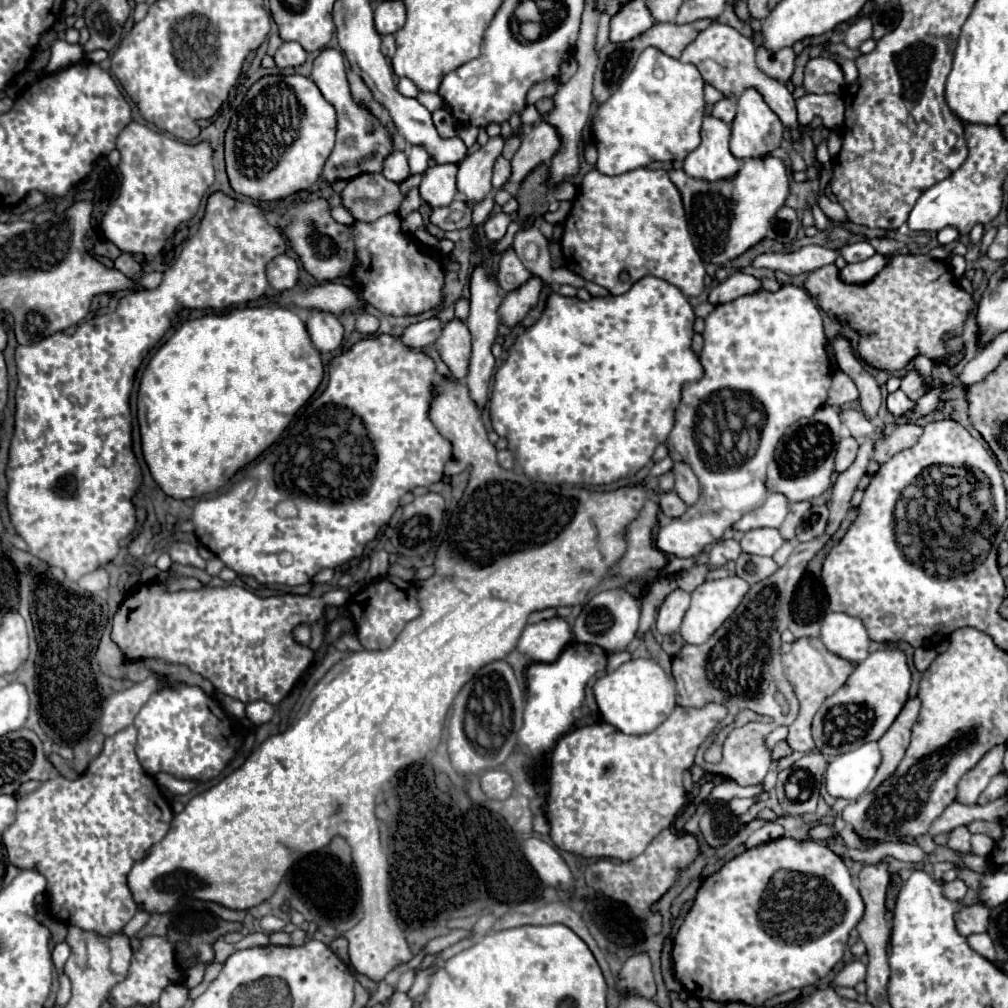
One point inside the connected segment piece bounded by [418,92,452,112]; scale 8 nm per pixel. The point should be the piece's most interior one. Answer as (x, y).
(428, 100)

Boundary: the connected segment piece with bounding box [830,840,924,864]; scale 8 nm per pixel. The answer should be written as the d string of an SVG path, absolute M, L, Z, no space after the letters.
M830 840L830 848L838 854L838 856L850 856L852 860L858 860L858 862L876 862L880 858L886 858L886 856L892 856L892 858L898 858L902 862L920 862L924 858L924 850L916 844L908 844L908 842L888 842L888 844L880 844L878 848L874 850L868 850L868 852L862 852L862 850L852 850L848 846L840 846L836 844L834 840Z

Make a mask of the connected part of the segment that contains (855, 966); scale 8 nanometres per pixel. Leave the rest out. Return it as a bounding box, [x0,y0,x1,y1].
[830,962,866,988]

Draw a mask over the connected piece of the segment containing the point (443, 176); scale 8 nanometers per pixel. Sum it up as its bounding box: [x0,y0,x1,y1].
[420,164,458,208]

